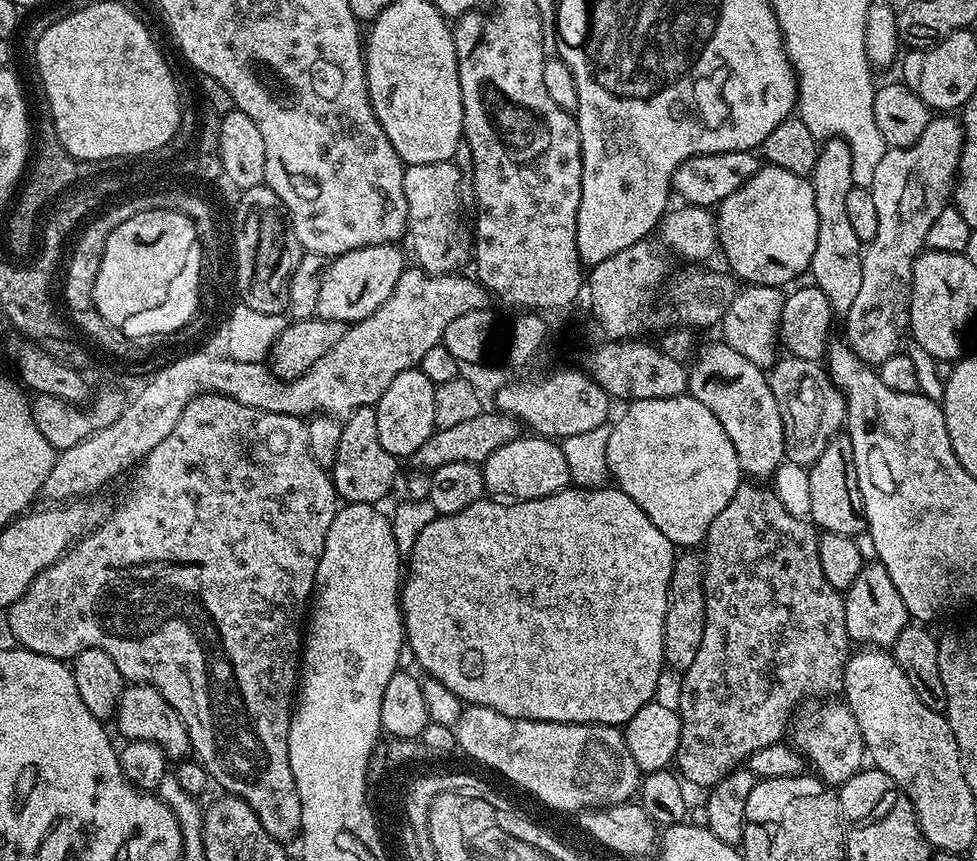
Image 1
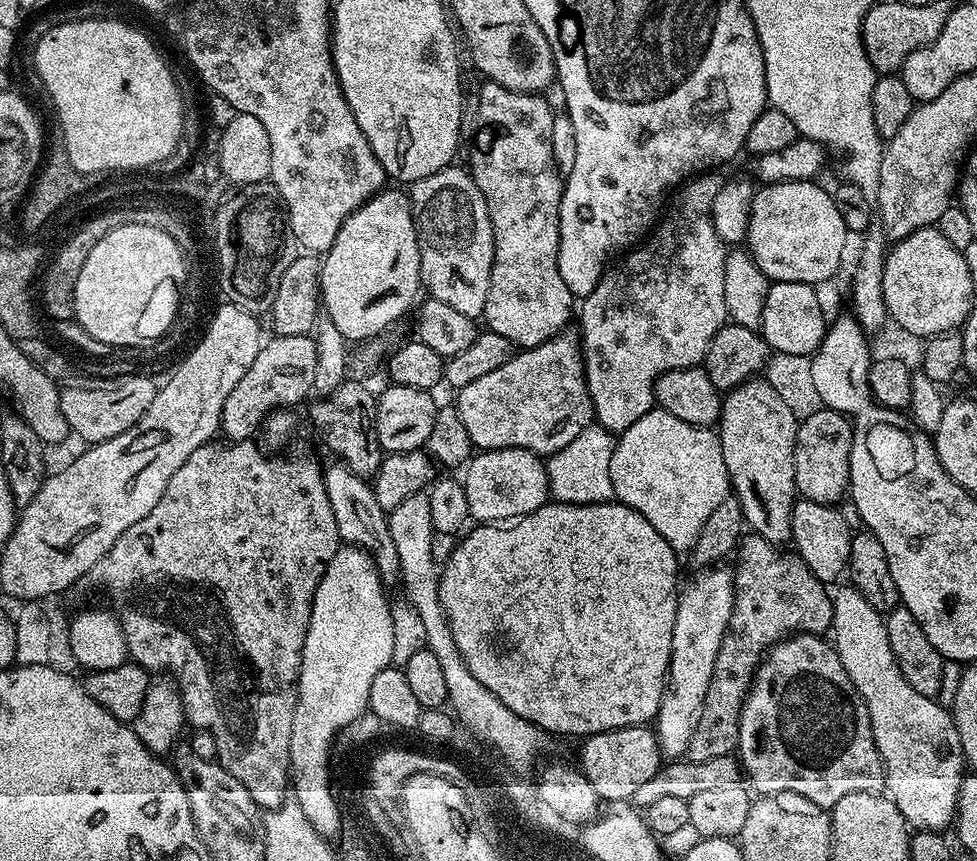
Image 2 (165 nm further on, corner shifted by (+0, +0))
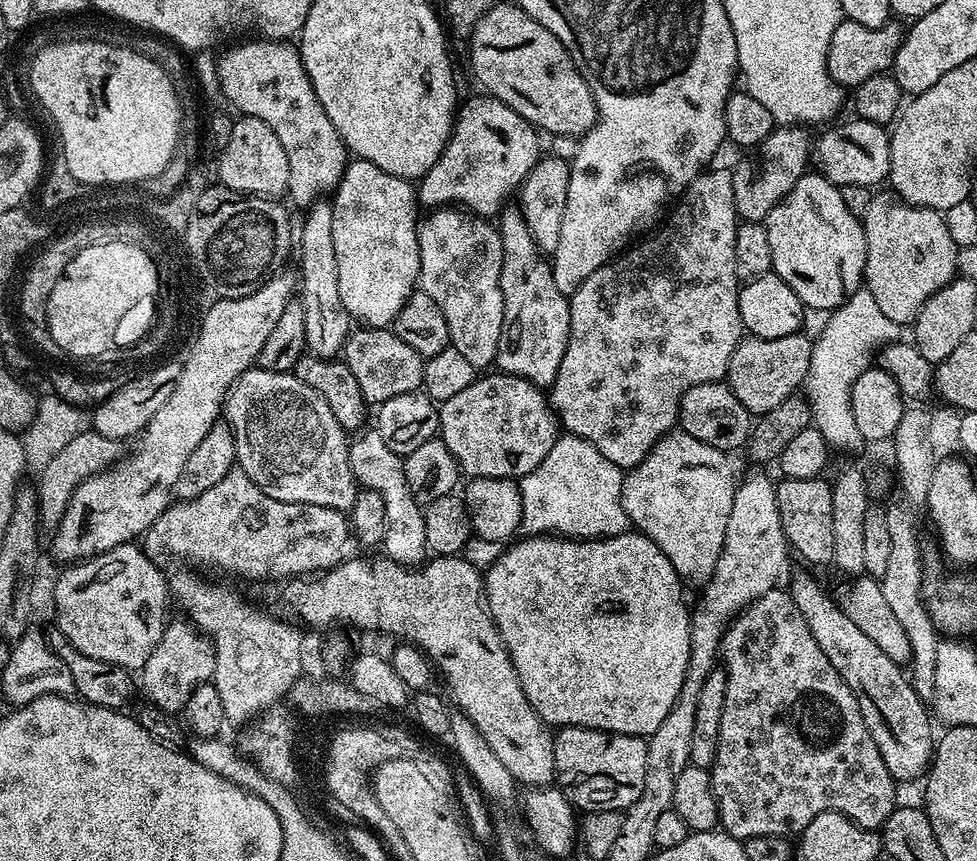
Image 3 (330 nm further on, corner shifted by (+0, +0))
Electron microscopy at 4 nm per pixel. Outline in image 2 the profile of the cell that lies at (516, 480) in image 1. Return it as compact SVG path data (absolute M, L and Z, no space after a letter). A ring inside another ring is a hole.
M490 448L473 455L463 469L469 517L476 522L512 522L537 512L549 503L548 470L545 461L530 450Z

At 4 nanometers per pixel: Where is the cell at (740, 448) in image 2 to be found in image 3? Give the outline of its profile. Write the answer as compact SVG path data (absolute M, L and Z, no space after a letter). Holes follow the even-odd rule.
M794 573L786 590L792 595L802 618L806 618L814 642L818 642L822 654L830 658L830 666L838 670L842 682L850 686L854 698L858 698L862 722L866 722L866 730L870 730L870 738L874 738L874 746L878 746L878 754L882 754L882 762L886 762L886 770L890 770L892 779L897 782L916 780L919 776L921 779L934 755L933 721L925 701L914 690L909 673L895 664L859 626L854 626L850 618L846 618L833 593L831 596L826 589L820 588L810 573Z

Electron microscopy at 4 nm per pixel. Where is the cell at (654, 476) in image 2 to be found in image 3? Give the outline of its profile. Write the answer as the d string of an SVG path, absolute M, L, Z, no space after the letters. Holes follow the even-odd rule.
M673 430L661 436L650 454L646 454L646 458L642 458L638 466L627 469L622 486L622 504L631 527L650 537L658 550L662 550L662 554L670 558L670 566L674 566L681 581L688 583L689 580L697 586L707 584L722 554L722 546L726 542L726 522L730 522L730 506L734 506L738 483L737 477L732 477L728 460L729 457L714 446L682 430Z

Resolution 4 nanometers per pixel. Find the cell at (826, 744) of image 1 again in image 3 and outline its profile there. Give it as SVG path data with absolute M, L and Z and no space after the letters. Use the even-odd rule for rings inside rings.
M777 586L748 605L724 631L724 636L720 640L720 656L723 671L728 674L728 681L726 702L722 706L722 726L718 730L718 750L710 769L712 789L716 795L716 805L720 815L719 827L741 842L759 836L788 838L791 837L791 832L793 834L803 832L806 825L814 822L814 818L818 818L818 814L837 812L863 828L883 829L886 818L890 818L892 811L898 807L897 781L892 779L890 770L886 770L886 762L882 762L882 754L878 754L878 746L874 746L874 738L870 738L870 730L866 730L866 722L862 722L862 710L858 710L858 698L854 698L850 686L842 682L838 670L830 666L830 658L822 654L818 642L814 642L814 634L810 634L810 626L806 626L806 618L802 618L798 606L794 606L792 595L783 587Z

